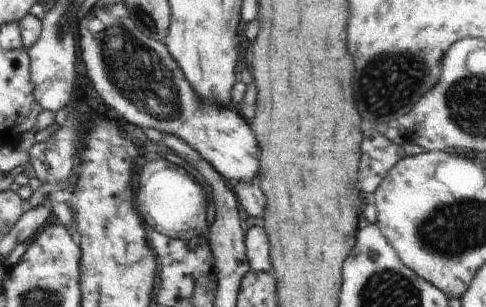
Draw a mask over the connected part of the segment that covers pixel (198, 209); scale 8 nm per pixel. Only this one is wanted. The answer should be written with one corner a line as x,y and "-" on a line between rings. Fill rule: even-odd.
164,160
146,162
138,172
138,188
136,196
136,210
140,218
148,224
150,230
156,230
170,238
208,238
207,194
202,186
186,170
176,164

